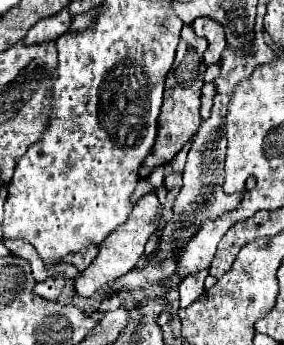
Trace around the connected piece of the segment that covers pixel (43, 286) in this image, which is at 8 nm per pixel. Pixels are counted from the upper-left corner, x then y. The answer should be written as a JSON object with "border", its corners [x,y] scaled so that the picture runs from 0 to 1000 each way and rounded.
{"border":[[[173,800],[165,812],[130,817],[123,835],[116,835],[116,846],[130,858],[158,864],[158,870],[201,870],[201,858],[222,841],[222,829],[229,829],[229,806],[222,800]]]}

